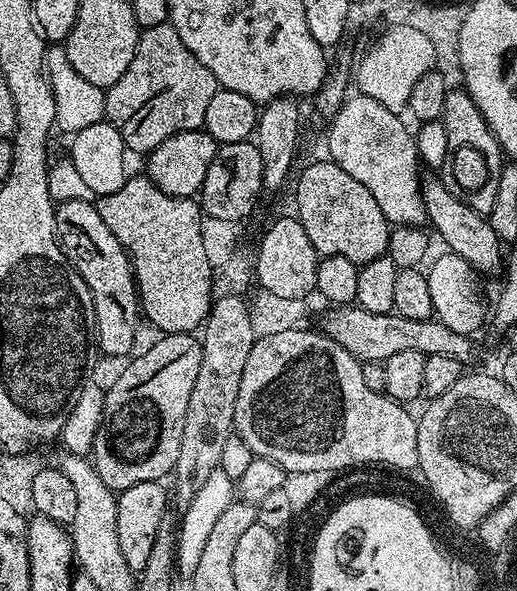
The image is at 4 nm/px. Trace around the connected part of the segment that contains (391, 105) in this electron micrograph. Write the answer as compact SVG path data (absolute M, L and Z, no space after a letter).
M411 23L388 25L385 33L373 43L364 58L359 58L354 69L354 85L363 96L375 99L390 111L400 113L407 110L410 91L414 91L414 83L422 79L436 64L434 43L422 35L422 31L414 31Z

